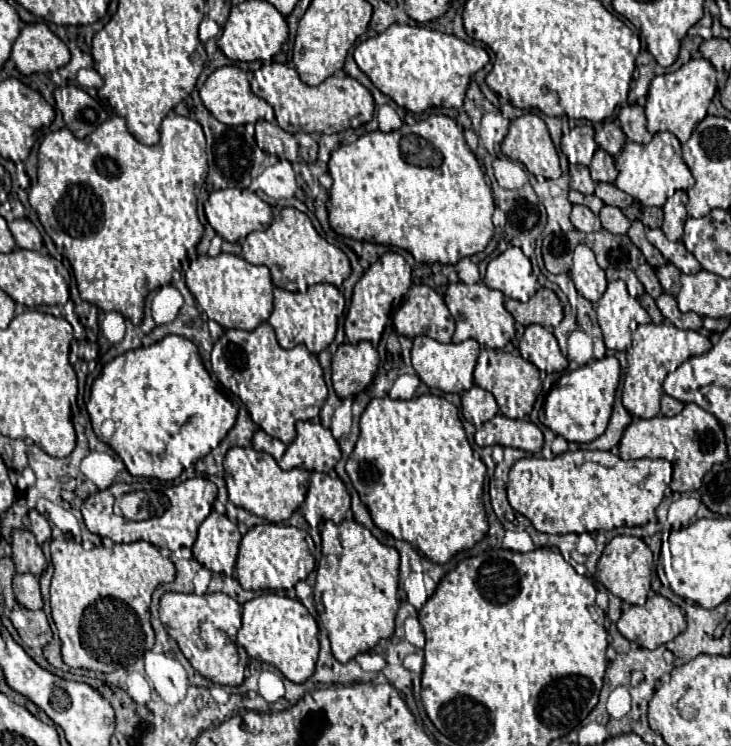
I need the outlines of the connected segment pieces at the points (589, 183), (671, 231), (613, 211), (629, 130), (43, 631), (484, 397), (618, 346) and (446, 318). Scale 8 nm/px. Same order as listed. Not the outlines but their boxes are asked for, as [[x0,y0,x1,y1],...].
[[570,167,596,195],[662,191,688,241],[598,205,630,235],[618,105,652,143],[10,605,52,649],[462,385,498,429],[598,281,650,351],[394,285,454,343]]

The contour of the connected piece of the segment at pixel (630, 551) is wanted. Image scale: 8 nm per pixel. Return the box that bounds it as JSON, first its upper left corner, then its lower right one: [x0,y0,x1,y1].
[596,535,652,605]

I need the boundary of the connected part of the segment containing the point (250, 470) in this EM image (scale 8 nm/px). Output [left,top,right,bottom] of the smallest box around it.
[224,447,308,523]

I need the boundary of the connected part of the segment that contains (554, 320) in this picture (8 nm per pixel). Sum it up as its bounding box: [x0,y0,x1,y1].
[506,289,562,329]

